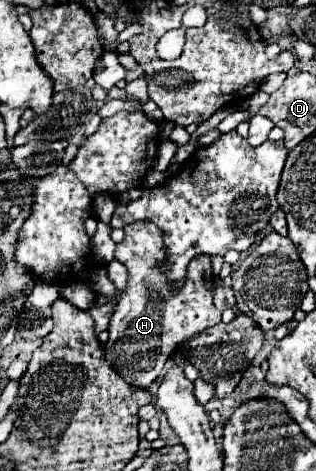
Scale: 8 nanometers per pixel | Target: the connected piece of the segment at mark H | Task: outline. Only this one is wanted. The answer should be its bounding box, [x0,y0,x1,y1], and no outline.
[104,222,222,390]

